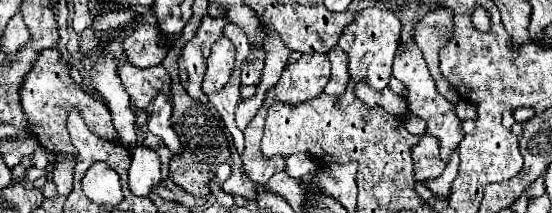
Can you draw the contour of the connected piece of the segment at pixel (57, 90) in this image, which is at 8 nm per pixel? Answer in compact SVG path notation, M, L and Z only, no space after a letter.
M47 48L39 53L35 60L35 68L27 72L21 84L19 96L21 96L21 108L29 120L29 132L35 134L39 138L39 144L49 152L75 156L75 146L71 146L71 136L67 134L67 124L65 124L67 114L71 114L71 110L79 110L79 114L83 114L83 120L87 122L87 128L93 134L99 134L99 138L107 142L117 140L117 132L113 128L111 112L107 110L107 106L75 86L75 82L69 76L69 64L61 60L55 48Z

